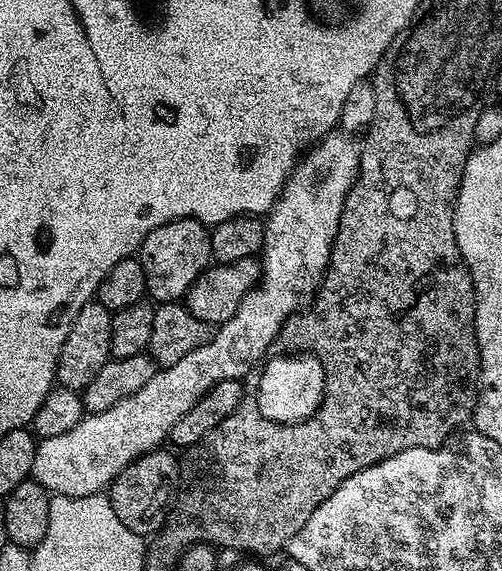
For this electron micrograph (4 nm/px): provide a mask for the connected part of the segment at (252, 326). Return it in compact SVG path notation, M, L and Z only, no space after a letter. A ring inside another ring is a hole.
M346 133L325 135L295 163L294 172L286 179L282 192L274 202L274 208L264 219L266 232L260 252L262 278L242 298L236 313L232 313L232 317L228 317L228 321L224 321L215 330L218 331L215 335L213 332L206 342L192 349L192 353L180 357L176 365L155 370L152 381L148 381L144 389L132 393L132 397L124 397L124 401L112 405L112 409L104 413L84 414L82 420L66 433L47 439L39 438L36 457L30 470L34 482L54 495L68 497L88 497L105 492L128 464L149 451L159 450L169 440L176 421L180 421L180 417L184 417L184 413L188 413L188 409L192 409L192 405L196 405L196 401L200 401L200 397L204 397L204 393L208 393L212 385L225 379L245 380L255 370L254 363L261 364L267 358L266 350L273 348L274 339L286 319L313 300L322 276L326 273L326 267L330 264L330 250L336 237L340 213L344 209L346 195L358 176L360 147L350 139L353 138Z

